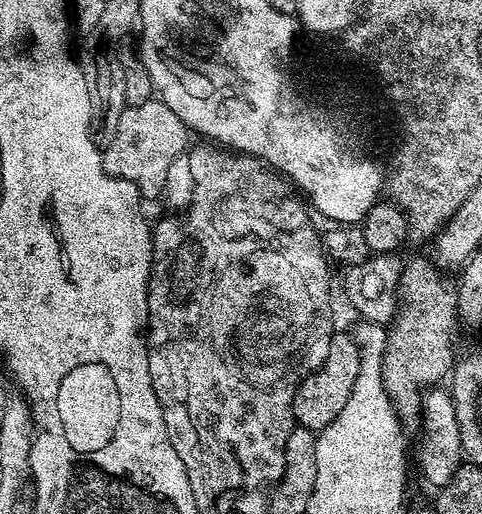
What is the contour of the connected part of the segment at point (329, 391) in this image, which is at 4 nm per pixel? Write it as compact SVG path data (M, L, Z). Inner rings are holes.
M334 333L331 348L327 352L327 360L313 374L306 374L297 386L293 401L293 421L298 427L312 432L320 432L343 412L347 400L351 397L351 388L355 388L355 376L359 376L359 348L355 344L352 333Z

